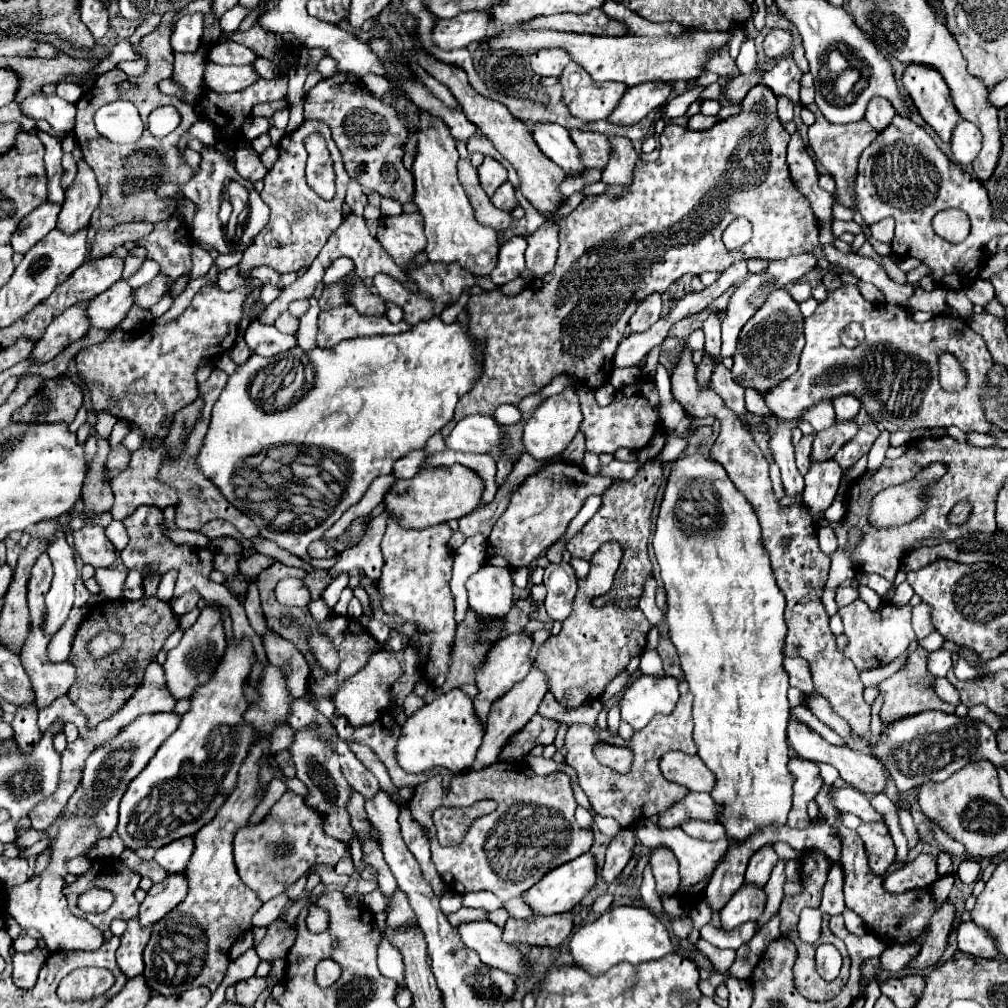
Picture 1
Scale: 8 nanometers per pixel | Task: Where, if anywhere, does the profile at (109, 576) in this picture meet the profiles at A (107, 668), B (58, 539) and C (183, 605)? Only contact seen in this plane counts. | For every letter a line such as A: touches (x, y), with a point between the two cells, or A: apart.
A: touches (113, 599)
B: apart
C: apart

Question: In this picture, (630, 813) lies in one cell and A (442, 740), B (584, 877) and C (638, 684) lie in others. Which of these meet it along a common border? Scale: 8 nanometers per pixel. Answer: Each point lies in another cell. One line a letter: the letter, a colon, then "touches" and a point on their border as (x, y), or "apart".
A: apart
B: apart
C: touches (660, 713)

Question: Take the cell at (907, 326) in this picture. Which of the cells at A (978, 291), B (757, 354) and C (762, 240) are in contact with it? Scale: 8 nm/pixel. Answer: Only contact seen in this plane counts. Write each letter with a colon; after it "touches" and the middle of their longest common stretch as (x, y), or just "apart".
A: apart
B: touches (798, 360)
C: touches (895, 304)

